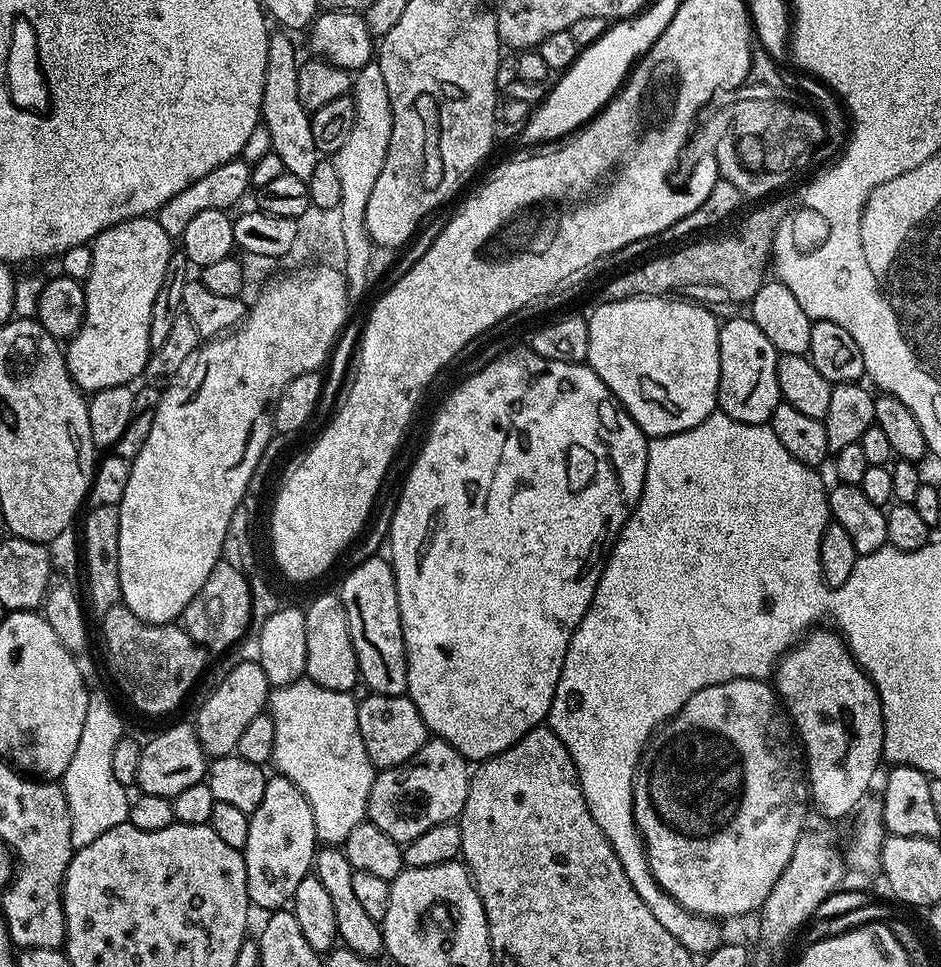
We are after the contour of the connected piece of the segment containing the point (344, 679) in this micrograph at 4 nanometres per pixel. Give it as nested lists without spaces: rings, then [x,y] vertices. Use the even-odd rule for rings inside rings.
[[[339,595],[320,596],[312,605],[307,605],[304,617],[306,618],[306,676],[326,690],[351,693],[354,689],[352,687],[360,680],[360,671],[354,654],[354,642],[348,629],[346,606],[340,601]]]

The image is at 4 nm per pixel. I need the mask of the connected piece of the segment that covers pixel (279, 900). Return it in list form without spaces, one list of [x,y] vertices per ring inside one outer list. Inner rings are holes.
[[[272,774],[266,782],[266,794],[258,802],[258,810],[249,815],[250,835],[242,849],[246,862],[246,890],[253,905],[267,910],[280,910],[291,901],[298,882],[310,875],[318,851],[315,814],[310,802],[286,776]]]

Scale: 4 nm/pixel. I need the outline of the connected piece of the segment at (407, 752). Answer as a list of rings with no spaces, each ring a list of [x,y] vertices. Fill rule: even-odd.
[[[375,694],[365,695],[365,700],[361,699],[357,703],[358,729],[365,742],[366,754],[369,755],[370,762],[377,770],[385,768],[397,768],[399,764],[406,764],[415,761],[421,755],[424,744],[430,738],[430,733],[422,714],[414,706],[414,702],[408,695],[402,696],[377,696]]]

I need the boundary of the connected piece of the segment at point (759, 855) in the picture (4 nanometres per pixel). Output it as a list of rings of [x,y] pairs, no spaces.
[[[731,680],[698,690],[698,694],[694,694],[694,698],[690,698],[690,702],[686,702],[678,714],[665,720],[652,733],[652,738],[644,747],[644,753],[636,765],[636,777],[632,779],[632,820],[644,840],[644,853],[648,856],[648,865],[658,886],[689,912],[709,918],[744,916],[747,912],[755,913],[762,908],[779,875],[786,870],[800,834],[805,831],[804,819],[808,816],[808,808],[810,809],[810,793],[800,738],[792,727],[787,710],[780,703],[775,687],[764,680]]]

